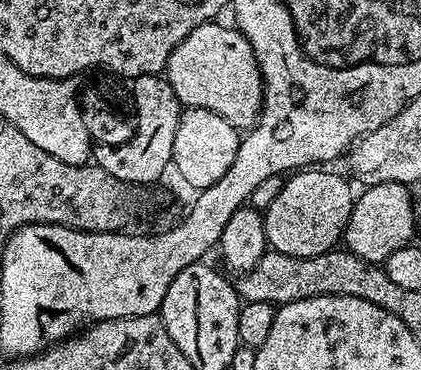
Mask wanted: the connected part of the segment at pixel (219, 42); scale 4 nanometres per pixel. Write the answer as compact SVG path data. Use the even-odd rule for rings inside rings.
M220 21L198 25L176 46L174 53L170 53L166 68L168 84L180 98L184 107L210 109L210 113L218 113L226 117L237 129L248 129L259 120L260 109L264 105L264 82L260 76L260 66L256 63L256 54L246 41L243 33L235 26L223 27Z

